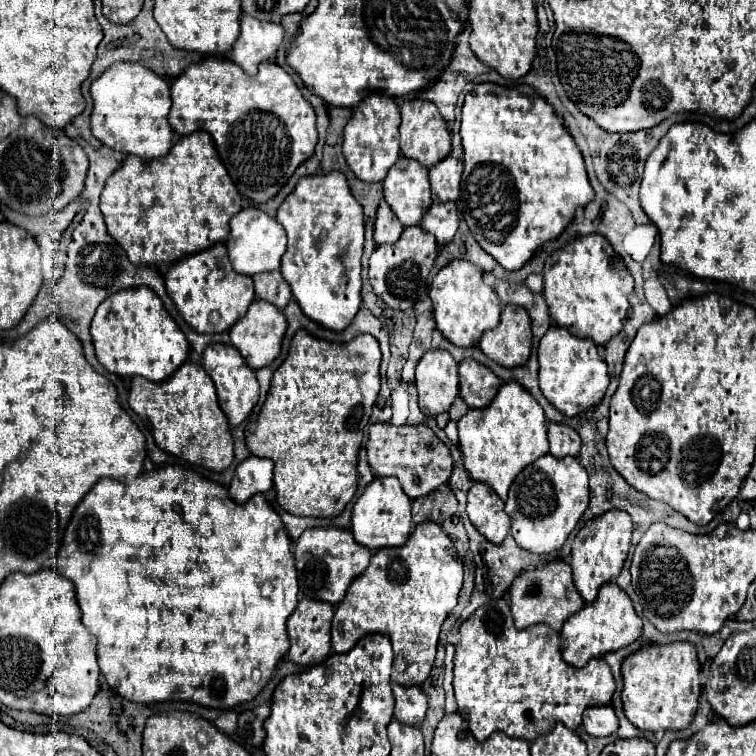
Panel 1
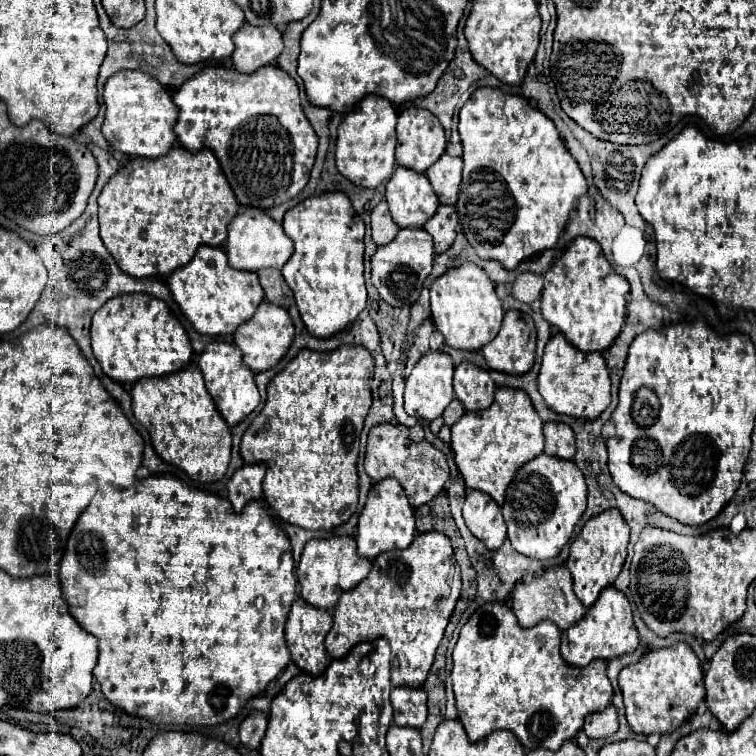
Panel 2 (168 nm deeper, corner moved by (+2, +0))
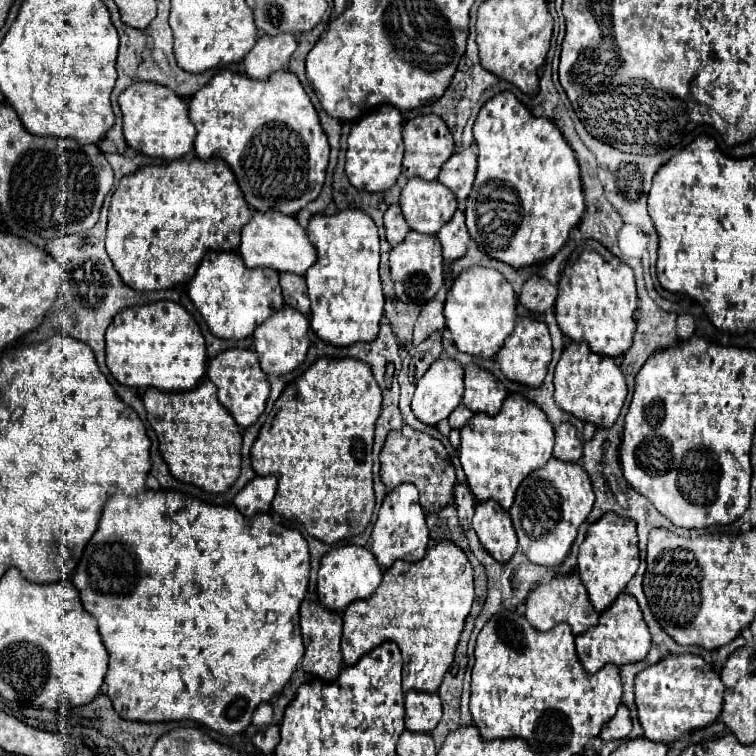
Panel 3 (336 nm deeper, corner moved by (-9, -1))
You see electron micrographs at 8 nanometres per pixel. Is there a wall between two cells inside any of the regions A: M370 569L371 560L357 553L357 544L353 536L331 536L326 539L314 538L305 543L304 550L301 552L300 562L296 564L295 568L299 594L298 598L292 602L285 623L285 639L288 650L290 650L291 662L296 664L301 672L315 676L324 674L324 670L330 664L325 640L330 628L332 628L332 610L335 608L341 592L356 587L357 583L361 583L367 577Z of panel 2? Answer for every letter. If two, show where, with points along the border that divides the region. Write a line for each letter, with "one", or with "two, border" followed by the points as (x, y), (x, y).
A: two, border (298, 595), (316, 606), (331, 611)

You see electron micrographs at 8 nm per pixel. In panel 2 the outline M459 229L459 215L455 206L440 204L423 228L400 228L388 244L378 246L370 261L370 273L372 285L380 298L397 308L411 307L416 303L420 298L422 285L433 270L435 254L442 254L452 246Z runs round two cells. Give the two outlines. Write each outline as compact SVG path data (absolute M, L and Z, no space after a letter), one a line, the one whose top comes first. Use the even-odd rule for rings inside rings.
M438 205L436 213L423 225L425 231L432 235L435 254L447 251L456 240L460 229L459 215L453 205Z
M400 228L388 244L378 246L372 255L371 280L380 298L392 307L411 307L420 298L422 285L433 270L435 249L432 235L424 228Z

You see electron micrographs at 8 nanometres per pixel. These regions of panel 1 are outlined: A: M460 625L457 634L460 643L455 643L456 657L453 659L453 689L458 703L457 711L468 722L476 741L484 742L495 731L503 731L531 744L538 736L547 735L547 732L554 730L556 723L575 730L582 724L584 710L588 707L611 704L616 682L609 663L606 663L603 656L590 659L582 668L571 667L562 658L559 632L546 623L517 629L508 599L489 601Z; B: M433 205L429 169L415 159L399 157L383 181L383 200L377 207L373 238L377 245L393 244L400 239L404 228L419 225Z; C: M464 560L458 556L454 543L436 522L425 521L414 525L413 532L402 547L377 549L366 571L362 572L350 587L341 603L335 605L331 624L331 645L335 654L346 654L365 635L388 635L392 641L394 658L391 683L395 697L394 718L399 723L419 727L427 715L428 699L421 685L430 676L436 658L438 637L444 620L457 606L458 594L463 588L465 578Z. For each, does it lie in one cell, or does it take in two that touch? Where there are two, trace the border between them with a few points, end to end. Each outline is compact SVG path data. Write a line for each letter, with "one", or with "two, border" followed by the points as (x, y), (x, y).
A: one
B: two, border (383, 200), (393, 213), (405, 227)
C: two, border (393, 684), (407, 685), (420, 686)

